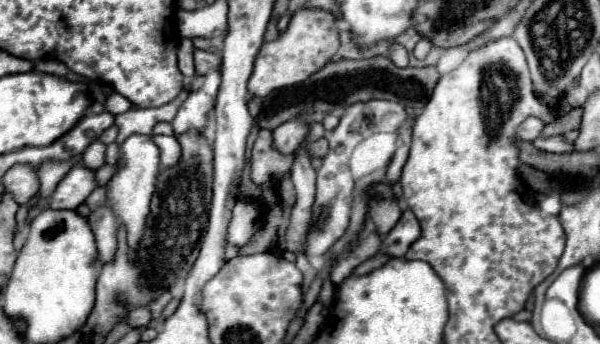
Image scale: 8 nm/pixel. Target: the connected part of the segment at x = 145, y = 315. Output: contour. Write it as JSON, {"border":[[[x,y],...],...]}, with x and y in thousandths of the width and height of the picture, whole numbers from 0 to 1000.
{"border":[[[245,890],[228,895],[228,901],[215,907],[215,919],[212,919],[212,942],[225,948],[225,953],[232,953],[232,948],[245,948],[248,930],[252,930],[252,913],[248,913],[248,895],[245,895]]]}

